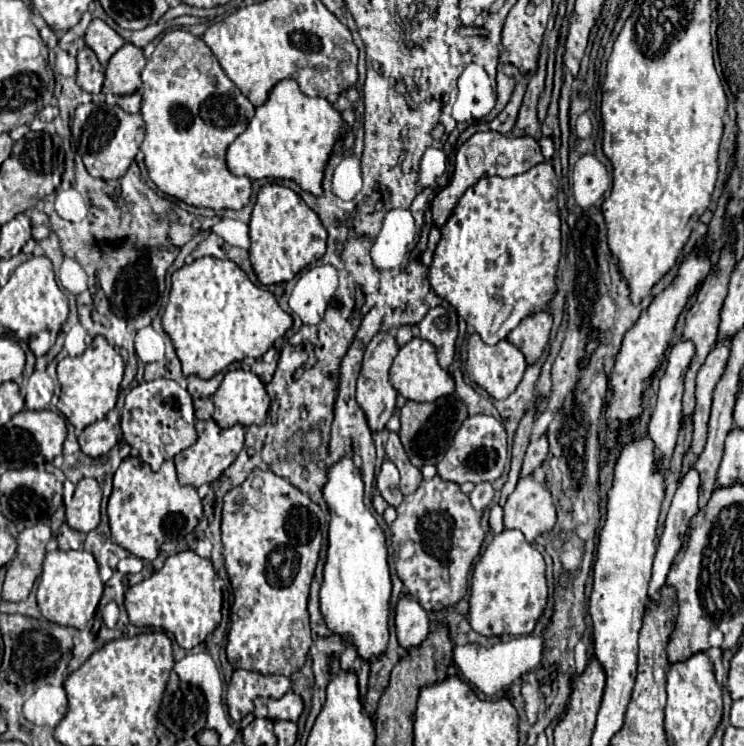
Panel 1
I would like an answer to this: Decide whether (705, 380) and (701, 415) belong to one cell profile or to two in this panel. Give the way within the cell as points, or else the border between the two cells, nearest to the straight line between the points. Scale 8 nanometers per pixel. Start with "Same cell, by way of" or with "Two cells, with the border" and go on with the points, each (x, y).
Same cell, by way of (704, 398)

